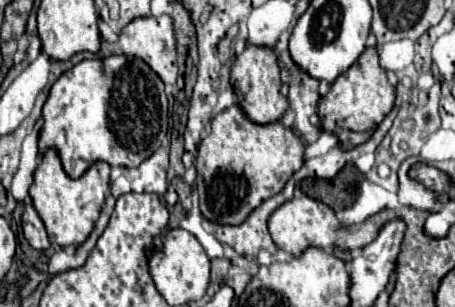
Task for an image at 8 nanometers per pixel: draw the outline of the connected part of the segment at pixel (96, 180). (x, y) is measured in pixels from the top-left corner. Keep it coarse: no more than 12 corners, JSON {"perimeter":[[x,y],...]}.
{"perimeter":[[43,153],[29,197],[53,245],[87,239],[109,191],[109,163],[71,179]]}

